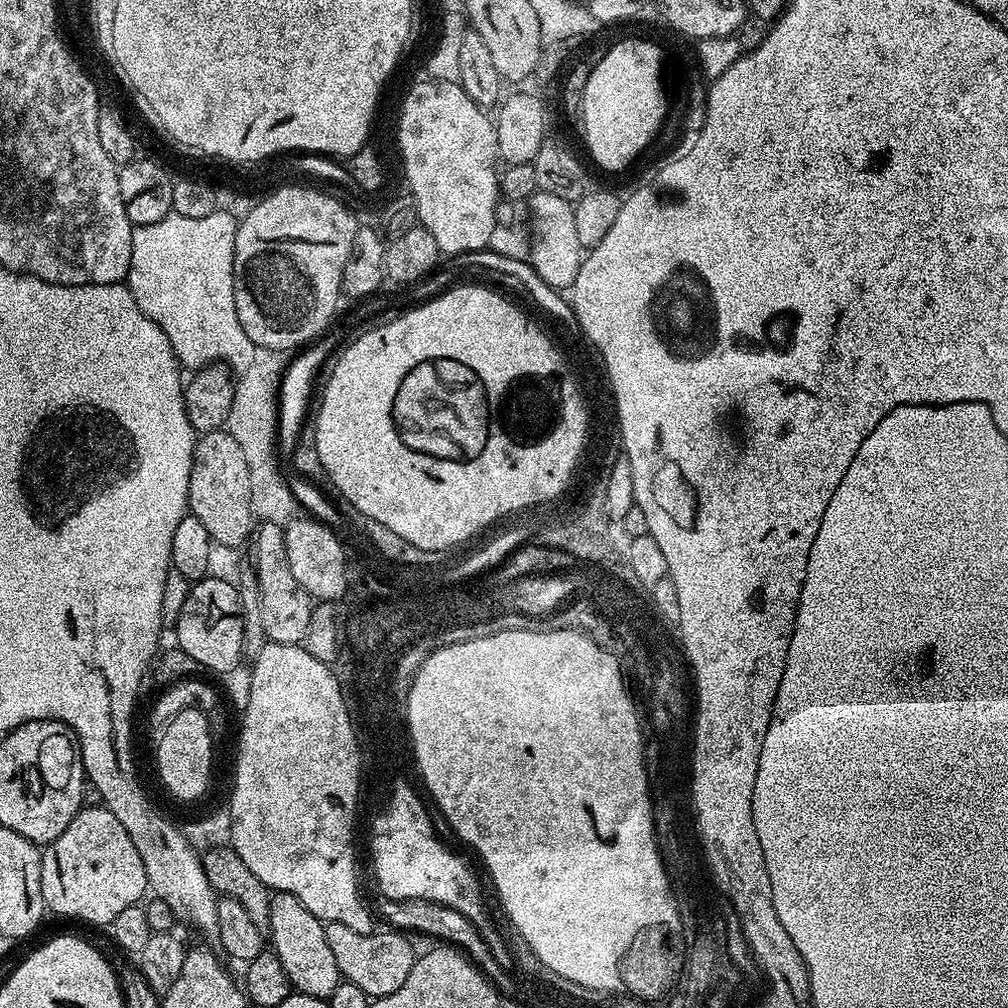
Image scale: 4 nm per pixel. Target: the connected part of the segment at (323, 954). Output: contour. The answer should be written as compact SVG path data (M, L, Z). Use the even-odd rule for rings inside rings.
M272 892L270 930L266 933L271 951L275 952L278 962L282 962L293 989L319 1000L327 1000L342 983L338 962L334 962L334 953L326 942L324 926L325 921L310 914L310 910L306 910L306 906L302 906L294 894Z

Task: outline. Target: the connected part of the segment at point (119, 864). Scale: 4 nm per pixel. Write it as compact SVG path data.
M103 806L81 807L70 826L66 826L66 830L62 830L62 834L58 834L58 838L54 838L54 842L43 849L40 873L44 907L49 913L57 912L72 920L85 920L88 924L100 926L107 926L114 918L118 918L118 914L122 914L122 910L137 907L149 891L146 866L142 866L142 857L138 855L134 842L130 842L126 826L122 826L112 811Z

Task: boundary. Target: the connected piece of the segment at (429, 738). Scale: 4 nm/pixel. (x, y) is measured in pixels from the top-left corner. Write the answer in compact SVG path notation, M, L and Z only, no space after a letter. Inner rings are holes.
M562 629L549 633L552 640L528 640L528 632L518 632L518 640L488 640L476 646L464 643L460 648L448 648L448 652L429 654L411 677L409 718L412 719L412 733L418 738L414 752L418 776L432 795L431 803L440 807L449 826L484 859L488 876L496 887L496 896L509 922L520 931L528 950L570 982L654 1002L659 996L659 1000L667 997L673 991L672 983L681 979L685 962L681 959L680 945L686 925L677 912L672 912L672 900L669 900L664 880L667 870L660 855L650 850L648 810L642 802L642 791L638 790L639 736L632 736L630 732L636 704L624 697L628 684L620 677L622 664L619 659L599 649L582 631Z

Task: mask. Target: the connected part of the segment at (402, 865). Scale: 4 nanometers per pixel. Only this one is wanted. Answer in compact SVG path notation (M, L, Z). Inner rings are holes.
M403 788L387 793L388 805L372 820L372 872L380 887L379 895L386 900L422 898L458 910L458 914L465 916L479 930L496 961L502 966L507 965L508 948L484 909L484 896L475 874L462 857L455 856L436 837L436 828L428 813L429 805L420 801L420 795L417 790Z

